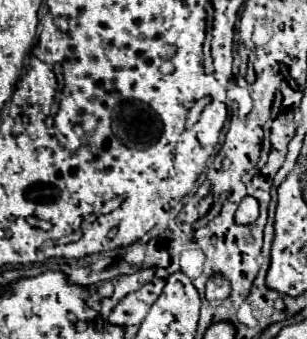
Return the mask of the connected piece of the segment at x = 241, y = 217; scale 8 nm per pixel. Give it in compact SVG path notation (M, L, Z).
M245 197L235 213L235 221L241 225L251 225L255 223L259 217L259 203L253 197Z

